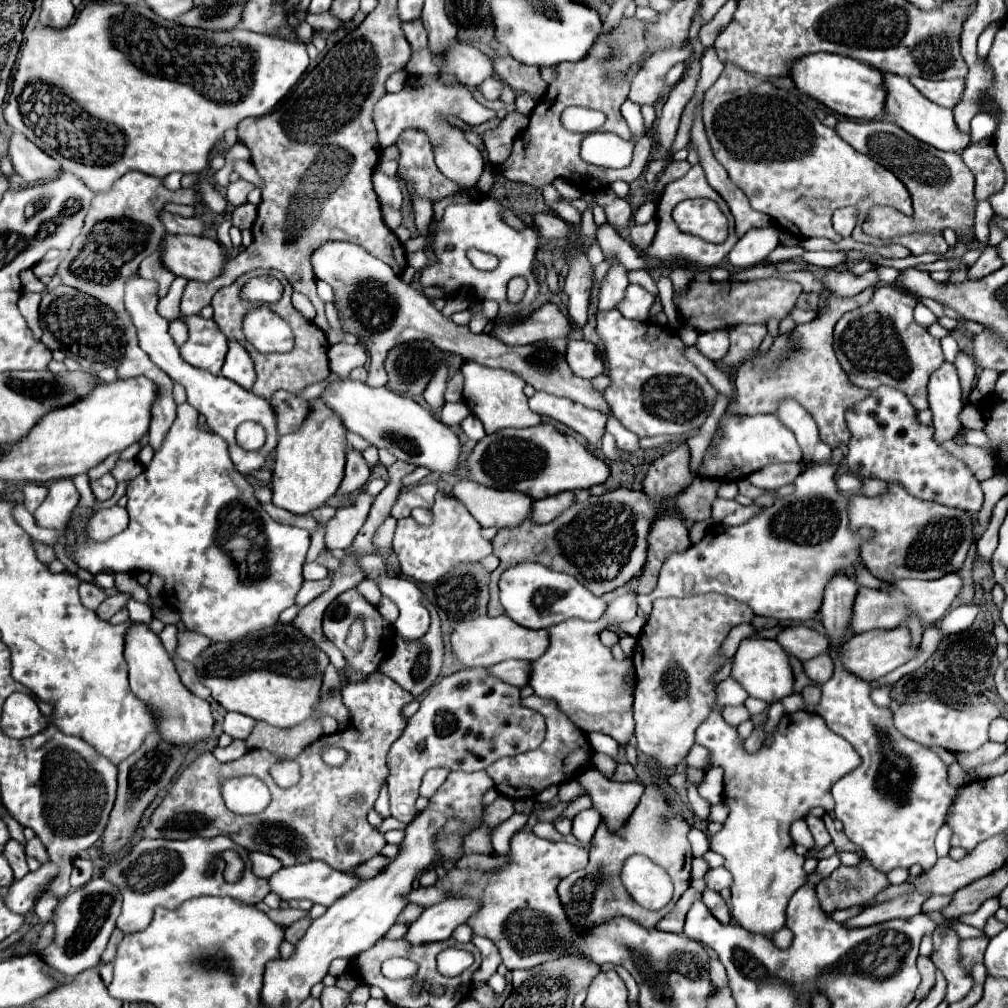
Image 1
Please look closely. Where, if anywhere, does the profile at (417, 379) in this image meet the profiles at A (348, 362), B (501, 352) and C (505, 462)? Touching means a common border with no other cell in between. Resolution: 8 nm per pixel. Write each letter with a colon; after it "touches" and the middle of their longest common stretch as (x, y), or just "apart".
A: apart
B: touches (406, 342)
C: apart

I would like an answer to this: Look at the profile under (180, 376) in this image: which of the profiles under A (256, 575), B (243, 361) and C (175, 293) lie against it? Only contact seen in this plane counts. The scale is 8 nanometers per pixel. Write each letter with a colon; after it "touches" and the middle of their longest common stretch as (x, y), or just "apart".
A: touches (229, 452)
B: touches (235, 382)
C: touches (161, 313)

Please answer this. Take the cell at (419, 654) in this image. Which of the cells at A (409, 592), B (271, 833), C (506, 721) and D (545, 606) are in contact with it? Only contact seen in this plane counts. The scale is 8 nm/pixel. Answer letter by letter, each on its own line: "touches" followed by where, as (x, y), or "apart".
A: touches (413, 639)
B: touches (396, 682)
C: touches (431, 685)
D: apart

